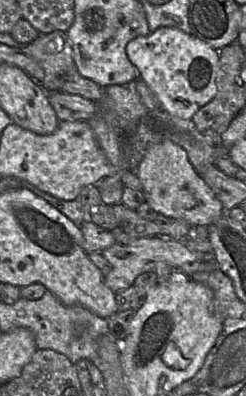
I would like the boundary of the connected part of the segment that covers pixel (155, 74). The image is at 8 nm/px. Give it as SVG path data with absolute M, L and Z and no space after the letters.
M160 27L147 36L139 36L129 41L126 54L136 67L139 79L155 94L161 108L173 116L191 120L216 94L218 51L194 35L174 27Z

